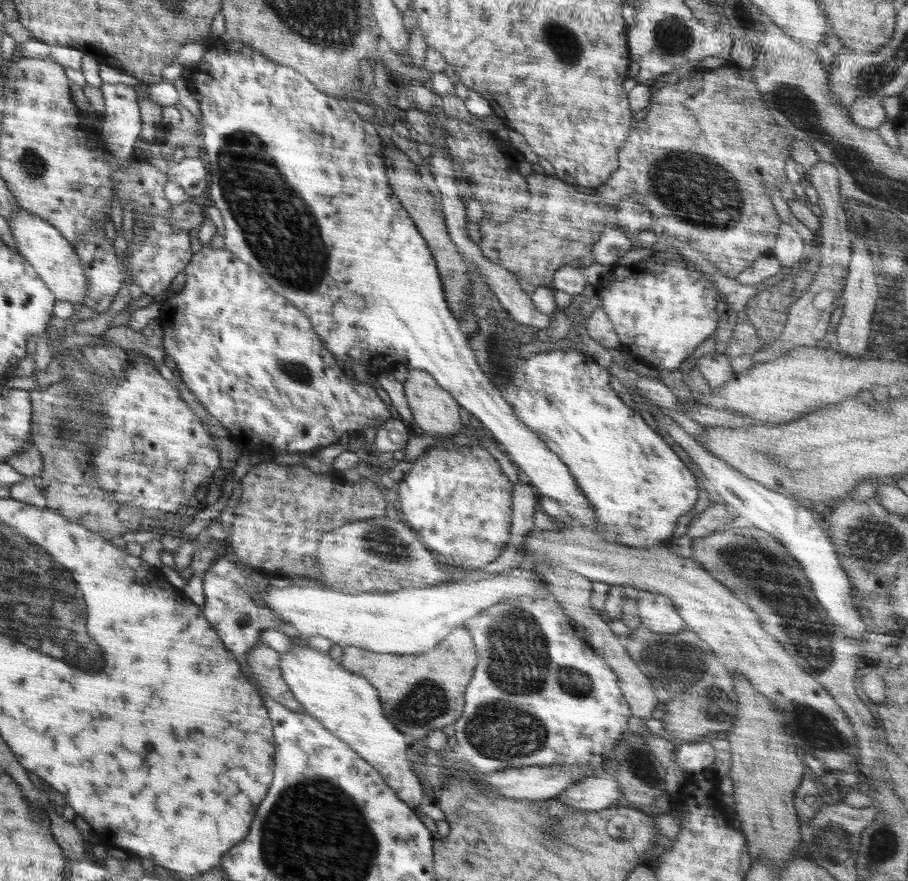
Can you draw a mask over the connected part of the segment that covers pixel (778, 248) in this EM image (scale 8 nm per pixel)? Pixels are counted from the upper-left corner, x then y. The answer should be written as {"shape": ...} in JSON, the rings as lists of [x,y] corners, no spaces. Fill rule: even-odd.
{"shape":[[[781,221],[778,227],[777,242],[773,247],[773,257],[782,263],[784,269],[789,270],[802,261],[804,254],[802,236],[790,224]]]}

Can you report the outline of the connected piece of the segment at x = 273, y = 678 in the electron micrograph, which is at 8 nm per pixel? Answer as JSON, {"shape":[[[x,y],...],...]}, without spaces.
{"shape":[[[264,644],[257,645],[246,653],[248,667],[254,679],[264,687],[266,694],[293,712],[305,713],[302,704],[296,700],[290,687],[282,679],[280,659],[280,653]]]}

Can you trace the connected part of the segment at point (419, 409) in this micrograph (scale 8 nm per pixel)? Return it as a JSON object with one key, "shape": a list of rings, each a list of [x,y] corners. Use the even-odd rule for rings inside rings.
{"shape":[[[408,369],[403,390],[415,423],[428,435],[455,434],[463,424],[458,401],[424,370]]]}

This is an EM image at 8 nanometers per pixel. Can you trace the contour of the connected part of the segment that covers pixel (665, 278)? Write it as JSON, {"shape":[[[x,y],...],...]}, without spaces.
{"shape":[[[644,258],[629,265],[615,265],[612,269],[611,284],[602,288],[599,297],[602,308],[612,321],[621,348],[631,354],[644,356],[648,362],[658,364],[658,370],[676,370],[693,352],[716,332],[718,314],[716,313],[719,291],[708,282],[700,272],[696,272],[686,262],[654,262],[654,258]]]}

